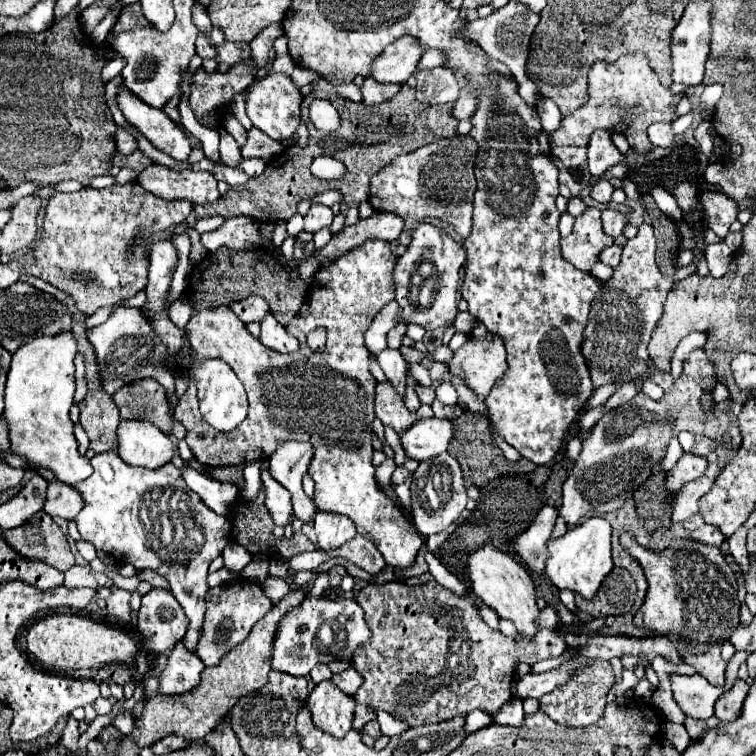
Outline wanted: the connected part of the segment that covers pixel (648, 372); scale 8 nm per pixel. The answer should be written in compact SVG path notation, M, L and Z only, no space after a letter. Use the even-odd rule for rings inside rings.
M649 223L639 225L637 237L625 243L621 263L613 269L611 279L607 279L603 283L603 291L595 295L591 303L591 315L583 331L581 351L587 359L593 387L603 387L607 383L625 385L631 383L635 377L651 379L665 391L673 385L671 373L657 369L655 361L647 353L647 345L651 341L653 327L659 323L659 317L663 315L667 293L671 291L675 281L688 277L695 269L696 264L693 262L690 266L678 270L673 277L663 275L655 265L653 227Z

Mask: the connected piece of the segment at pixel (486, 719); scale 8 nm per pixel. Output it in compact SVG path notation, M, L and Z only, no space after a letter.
M471 711L471 715L467 715L467 723L465 723L465 733L473 733L481 727L487 727L489 723L493 723L493 717L487 715L485 711Z

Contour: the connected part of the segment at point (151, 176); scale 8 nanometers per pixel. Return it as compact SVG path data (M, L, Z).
M151 163L145 171L139 173L137 181L143 189L167 201L187 199L195 205L205 205L215 203L221 197L217 191L217 179L211 171L177 173L165 165Z

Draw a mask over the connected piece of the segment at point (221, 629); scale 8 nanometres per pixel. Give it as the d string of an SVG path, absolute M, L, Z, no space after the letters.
M233 579L227 583L207 591L207 611L205 611L205 621L203 621L203 635L199 635L199 647L195 651L207 667L219 665L219 661L225 653L229 653L235 645L239 645L243 639L247 639L251 627L273 605L269 601L269 597L263 593L263 589L259 585L255 585L253 581Z

